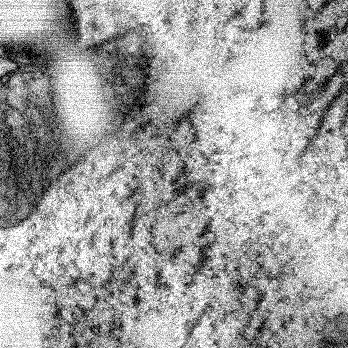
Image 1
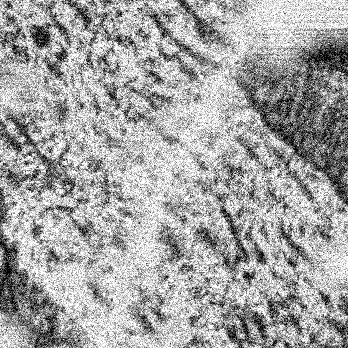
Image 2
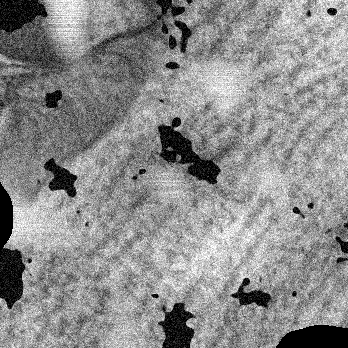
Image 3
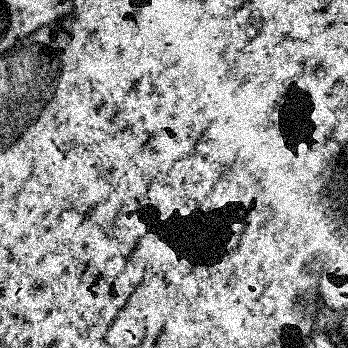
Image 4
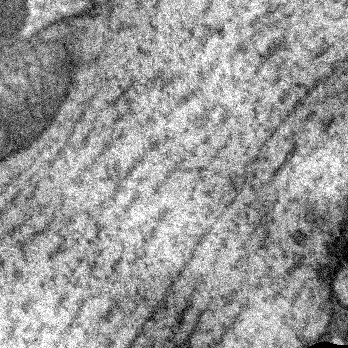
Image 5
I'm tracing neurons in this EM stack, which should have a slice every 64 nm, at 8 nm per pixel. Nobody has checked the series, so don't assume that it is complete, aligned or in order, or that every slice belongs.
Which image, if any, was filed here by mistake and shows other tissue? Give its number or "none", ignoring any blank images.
none

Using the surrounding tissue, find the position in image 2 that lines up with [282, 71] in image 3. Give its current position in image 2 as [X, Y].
[115, 36]

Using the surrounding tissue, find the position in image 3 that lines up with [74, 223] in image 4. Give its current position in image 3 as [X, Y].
[130, 237]

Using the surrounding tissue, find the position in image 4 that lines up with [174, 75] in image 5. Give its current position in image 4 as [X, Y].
[164, 67]

